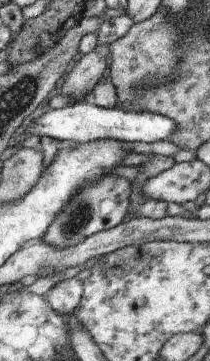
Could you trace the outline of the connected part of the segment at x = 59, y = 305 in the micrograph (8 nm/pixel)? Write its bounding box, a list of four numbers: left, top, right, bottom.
[45,278,84,318]

